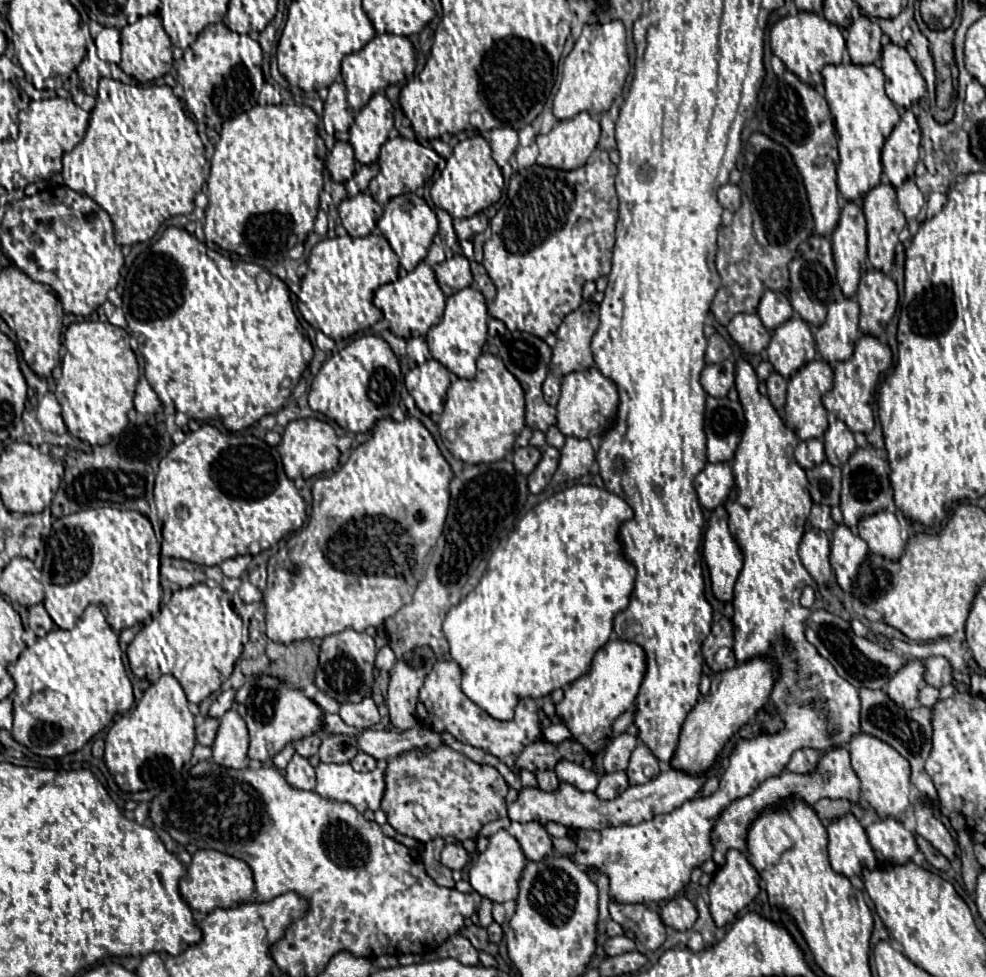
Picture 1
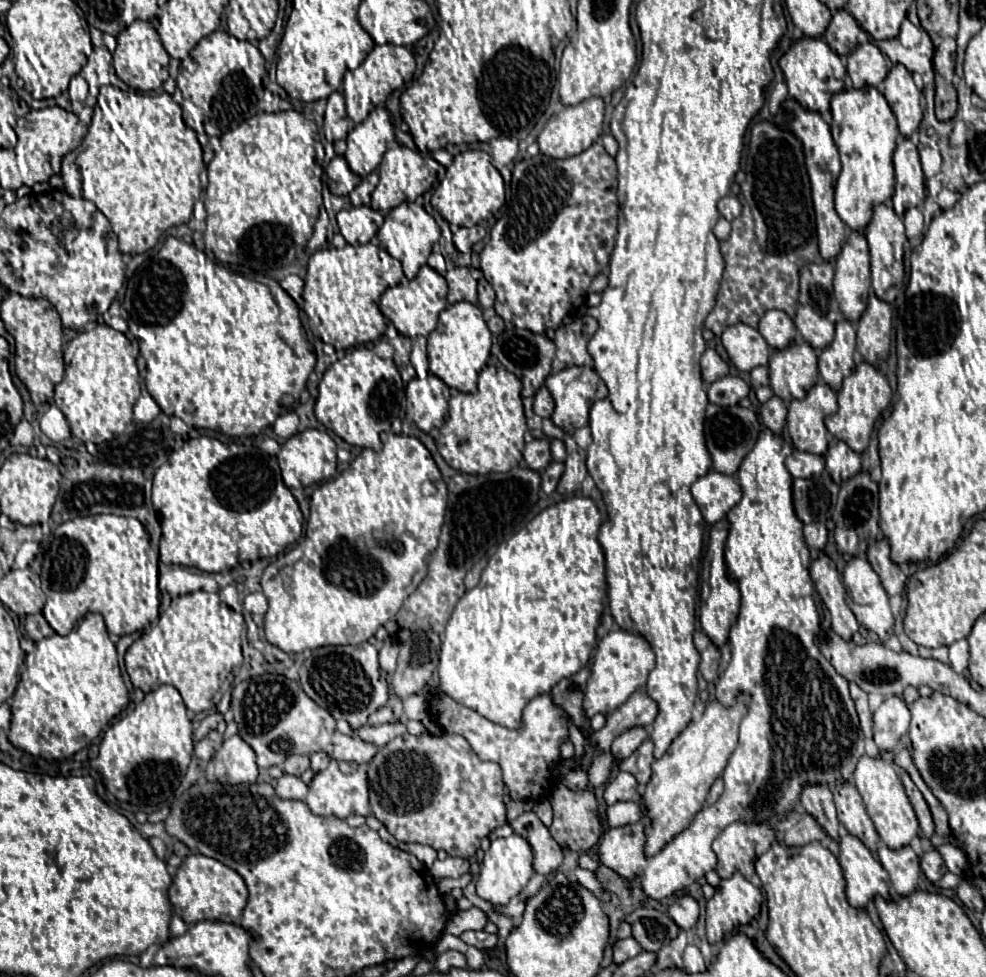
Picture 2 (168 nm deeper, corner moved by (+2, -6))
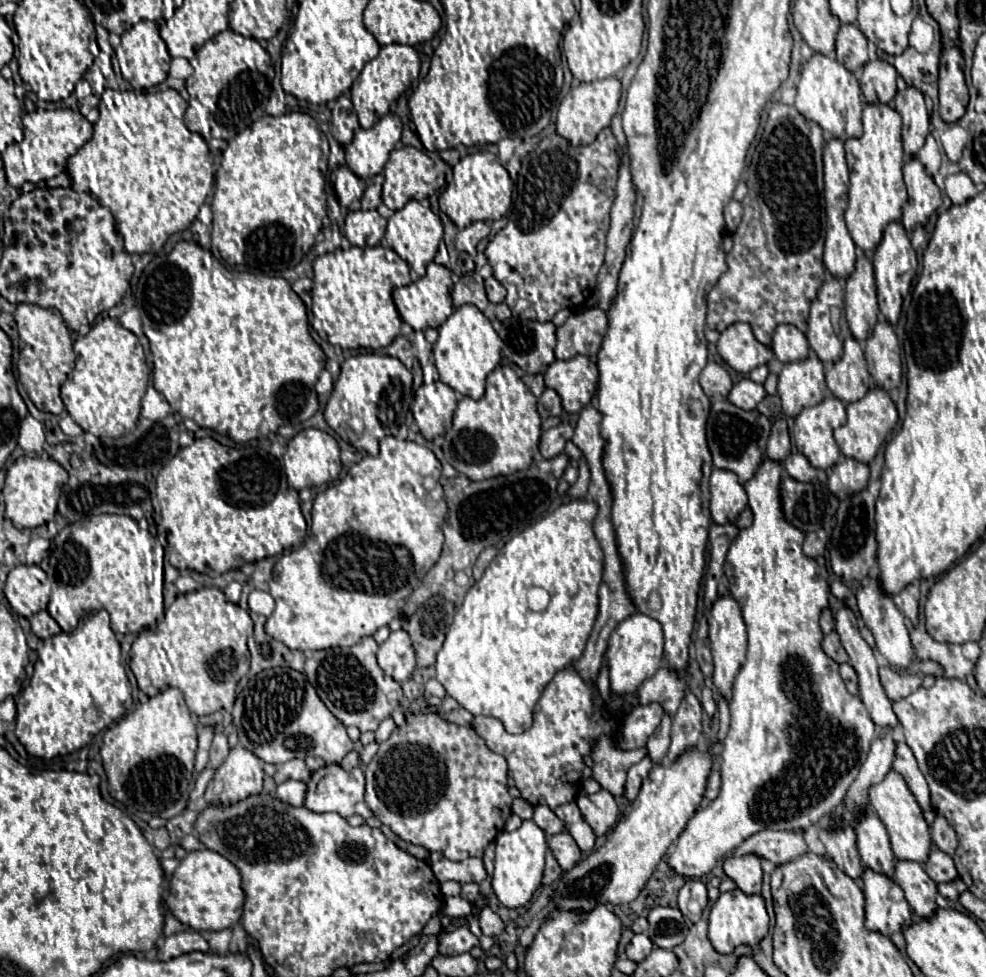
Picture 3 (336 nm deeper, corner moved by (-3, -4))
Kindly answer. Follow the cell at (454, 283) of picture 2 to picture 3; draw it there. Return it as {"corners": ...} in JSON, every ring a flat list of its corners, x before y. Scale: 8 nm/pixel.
{"corners":[[477,272,461,276,461,280,453,288,453,306,459,308,463,304,473,304,481,312,489,306,485,286,483,286,483,278]]}

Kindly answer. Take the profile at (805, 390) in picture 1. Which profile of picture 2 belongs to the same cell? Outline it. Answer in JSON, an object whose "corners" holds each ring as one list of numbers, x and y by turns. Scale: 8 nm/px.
{"corners":[[824,382,814,384,808,390,806,398,792,400,788,406,786,426,794,446,802,452,822,456,832,440,830,432,824,426,824,418,828,414,834,414,836,408,836,392]]}

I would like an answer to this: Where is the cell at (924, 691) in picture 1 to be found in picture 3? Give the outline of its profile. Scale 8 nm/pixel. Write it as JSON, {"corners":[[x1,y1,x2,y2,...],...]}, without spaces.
{"corners":[[889,666,879,668,881,684,891,700,901,700,909,694,913,694,921,686,921,678,915,674,897,674]]}

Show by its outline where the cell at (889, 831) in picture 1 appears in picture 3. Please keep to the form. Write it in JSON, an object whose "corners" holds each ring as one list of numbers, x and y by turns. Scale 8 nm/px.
{"corners":[[897,860,895,882,903,888,911,910,919,918,927,918,927,916,931,916,931,912,935,912,935,908,937,908,935,898,939,894,937,884,925,874,921,864]]}

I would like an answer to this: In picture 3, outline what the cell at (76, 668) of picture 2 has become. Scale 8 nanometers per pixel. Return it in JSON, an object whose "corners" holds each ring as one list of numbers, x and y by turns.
{"corners":[[97,610,82,618,73,632,61,632,47,640,39,650,29,684,15,698,17,708,15,736,25,746,25,750,39,758,55,758,69,752,75,752,87,746,95,734,105,730,111,722,121,718,127,708,131,708,131,686,121,664,121,646,109,626,109,614]]}

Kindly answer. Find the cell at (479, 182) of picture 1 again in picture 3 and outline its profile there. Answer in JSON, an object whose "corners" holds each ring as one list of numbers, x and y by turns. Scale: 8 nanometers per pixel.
{"corners":[[477,152,473,156,465,156,457,166,453,166,453,182,439,196,439,208,457,228,465,228,477,220,493,222,510,211,513,189,509,172,499,164,497,156,491,152]]}

